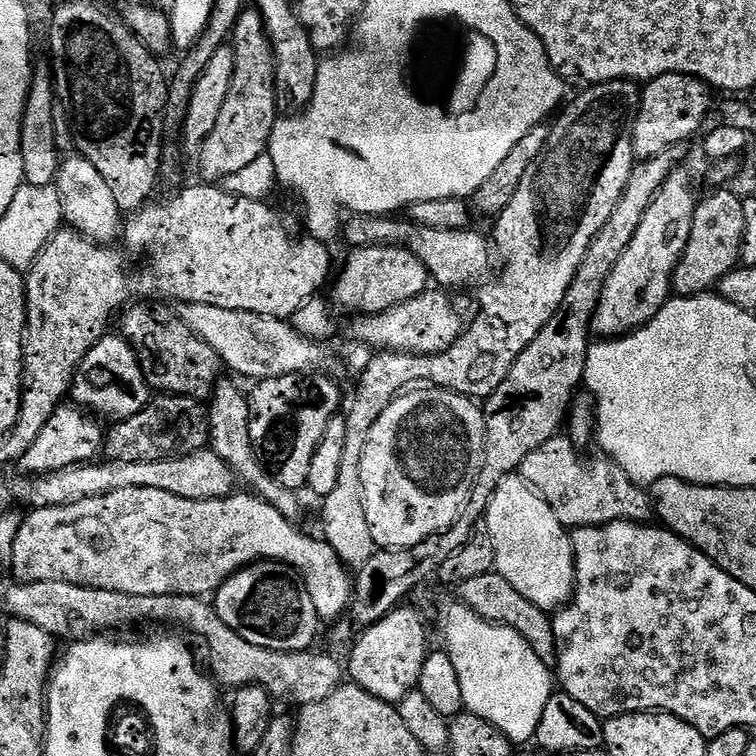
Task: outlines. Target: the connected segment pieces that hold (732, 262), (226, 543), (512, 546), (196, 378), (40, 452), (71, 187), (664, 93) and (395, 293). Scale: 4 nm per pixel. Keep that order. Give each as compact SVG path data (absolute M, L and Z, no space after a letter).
M724 186L717 187L708 197L701 199L694 210L690 226L690 242L672 275L672 290L676 296L703 296L711 293L726 274L741 263L740 251L746 234L746 210L744 200L727 192Z
M131 488L130 490L114 490L105 496L87 496L85 500L78 500L63 504L62 506L50 506L49 508L34 508L25 515L22 526L18 530L18 538L14 538L14 554L10 571L15 579L22 584L30 582L70 582L83 588L97 588L98 590L110 590L121 592L131 596L199 596L201 598L211 597L215 592L228 581L228 579L239 572L241 568L247 568L249 564L257 564L260 560L277 560L279 564L289 564L301 578L304 579L306 590L310 590L310 598L314 601L314 610L318 610L321 621L336 622L340 616L349 611L354 591L354 580L349 569L334 554L334 550L328 545L327 540L307 536L297 525L291 524L274 506L270 506L265 500L261 500L255 494L239 496L233 494L223 496L217 500L191 500L190 498L178 498L178 494L166 494L166 490L146 490L145 488Z
M518 474L505 478L490 498L486 527L494 541L495 571L522 598L530 598L534 606L552 614L576 595L576 555L569 529L558 522L558 514Z
M160 302L129 304L119 317L119 335L127 340L139 356L140 369L149 388L160 394L207 401L217 380L221 379L225 366L218 354L214 354L214 350L210 350L210 346L206 346L206 342L202 342L202 338L198 338L190 326L186 326L186 322L176 317L171 307L163 306L168 307Z
M61 406L54 410L50 422L42 426L42 434L38 434L34 446L22 454L18 461L18 468L21 468L25 477L45 476L58 470L74 468L77 464L86 464L95 461L101 455L104 447L106 428L93 413L79 407Z
M72 154L61 159L55 185L62 198L64 224L71 231L82 233L95 244L106 245L111 245L121 235L122 213L118 202L114 202L114 194L110 194L106 178L102 178L102 174L94 170L94 166L85 156Z
M662 74L647 81L640 94L640 109L634 122L634 150L637 157L649 160L683 145L683 140L690 139L696 131L699 133L705 127L704 119L712 108L712 96L713 89L704 81L686 74Z
M366 246L347 253L344 269L335 277L336 304L344 312L373 316L390 310L402 302L410 302L429 291L430 277L426 266L409 248L394 246Z

